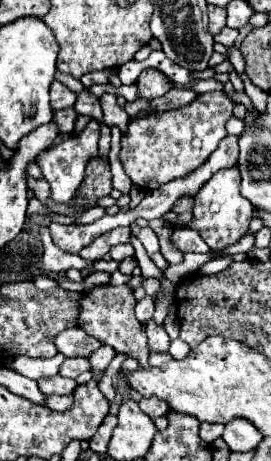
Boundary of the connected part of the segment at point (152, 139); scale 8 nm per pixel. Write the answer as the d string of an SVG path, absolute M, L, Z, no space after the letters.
M207 92L187 106L133 120L121 138L119 152L119 160L131 182L143 190L155 190L197 170L213 154L219 140L227 136L225 124L233 116L233 106L223 92Z

